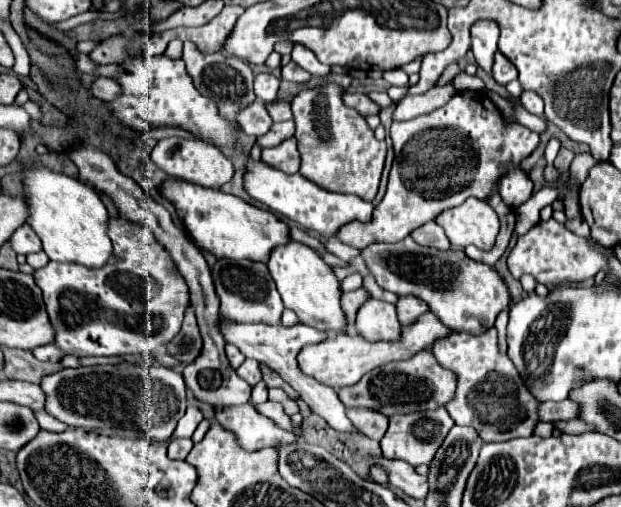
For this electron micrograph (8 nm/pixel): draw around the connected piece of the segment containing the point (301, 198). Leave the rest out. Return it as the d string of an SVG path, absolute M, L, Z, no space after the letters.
M248 161L246 163L246 175L244 175L244 187L246 191L260 203L264 203L266 207L270 207L276 213L282 213L286 217L290 217L292 221L300 223L302 227L314 229L318 233L322 233L324 237L332 237L338 227L346 225L352 219L358 221L370 221L372 217L372 209L374 205L356 197L356 195L342 195L342 193L330 193L322 187L318 187L316 183L308 181L306 177L302 177L300 173L294 175L286 175L280 173L276 169L272 169L270 165L264 165L262 161Z

